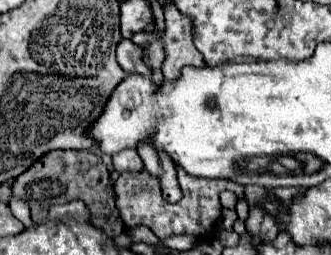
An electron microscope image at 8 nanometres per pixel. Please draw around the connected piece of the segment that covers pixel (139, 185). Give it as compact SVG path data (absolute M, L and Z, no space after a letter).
M179 169L179 185L183 191L181 201L175 205L163 201L159 183L155 177L151 177L147 171L143 173L121 173L115 181L115 195L117 195L117 211L127 227L135 225L147 225L153 229L153 233L159 239L171 237L171 235L195 235L195 237L213 238L214 230L217 231L217 221L223 215L223 205L219 201L221 191L231 191L237 195L237 199L243 197L243 185L235 181L215 181L215 179L199 179L199 177L187 177Z

